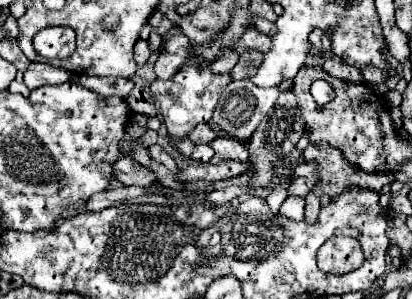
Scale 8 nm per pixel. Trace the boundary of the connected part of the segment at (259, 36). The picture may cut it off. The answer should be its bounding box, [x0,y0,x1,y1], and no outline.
[237,28,271,54]

